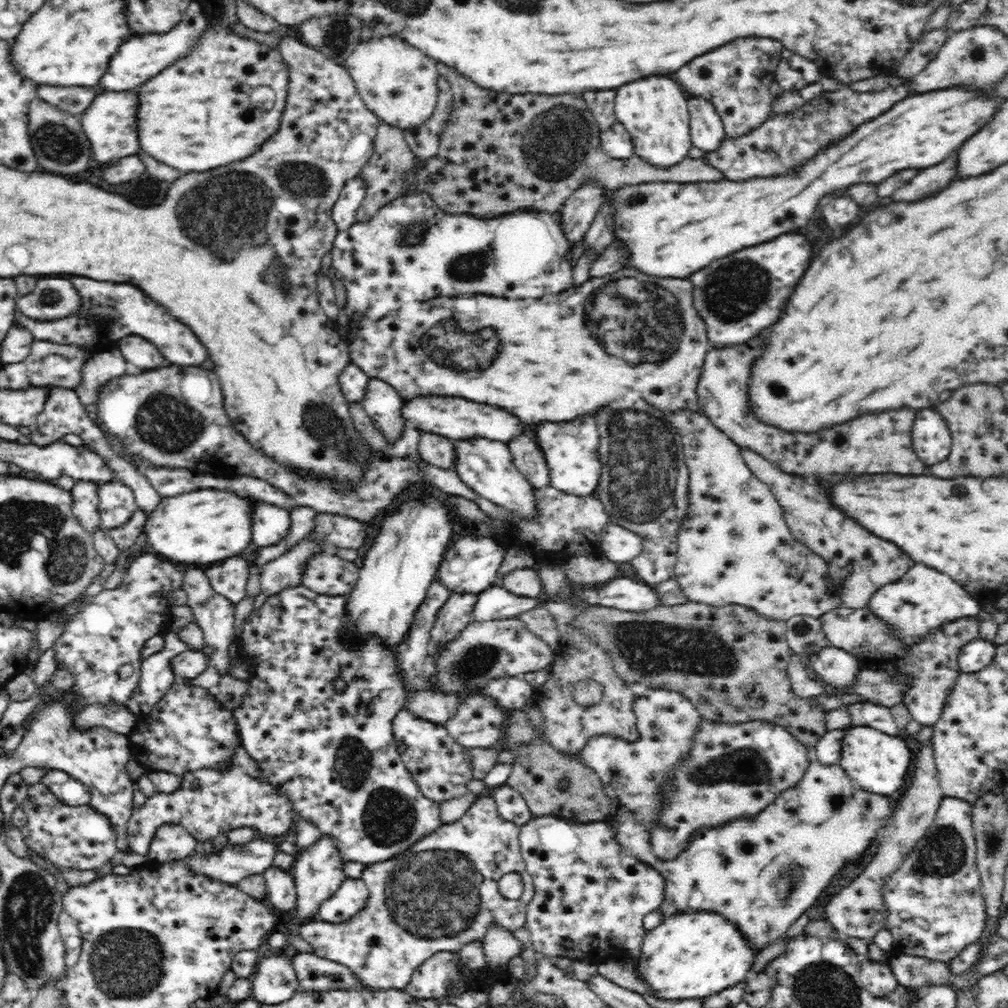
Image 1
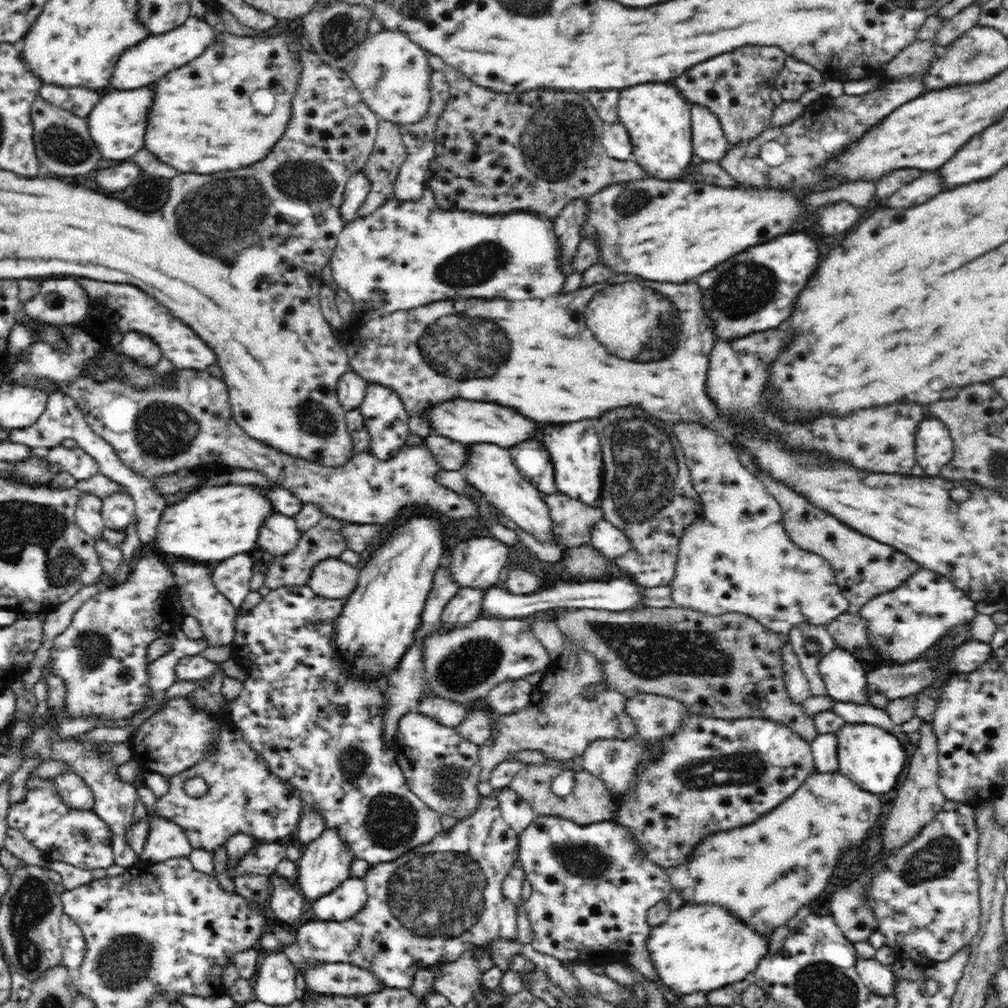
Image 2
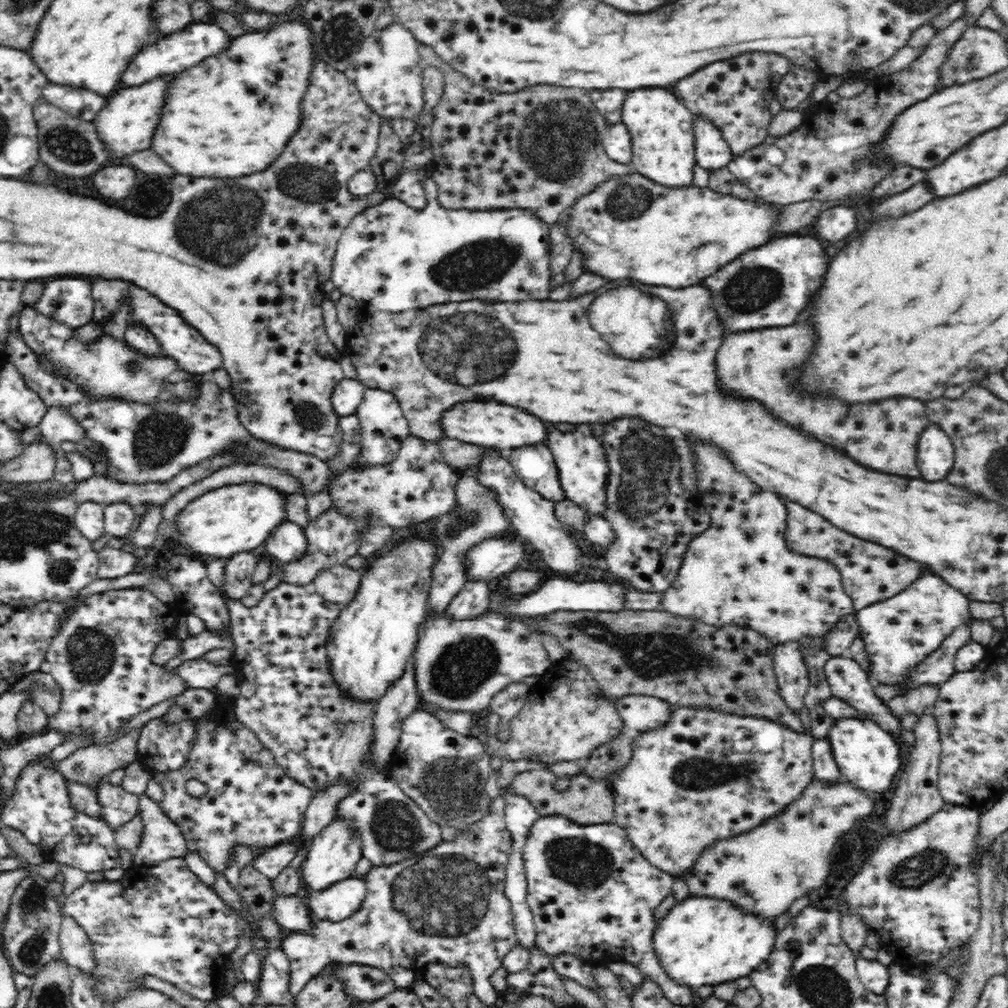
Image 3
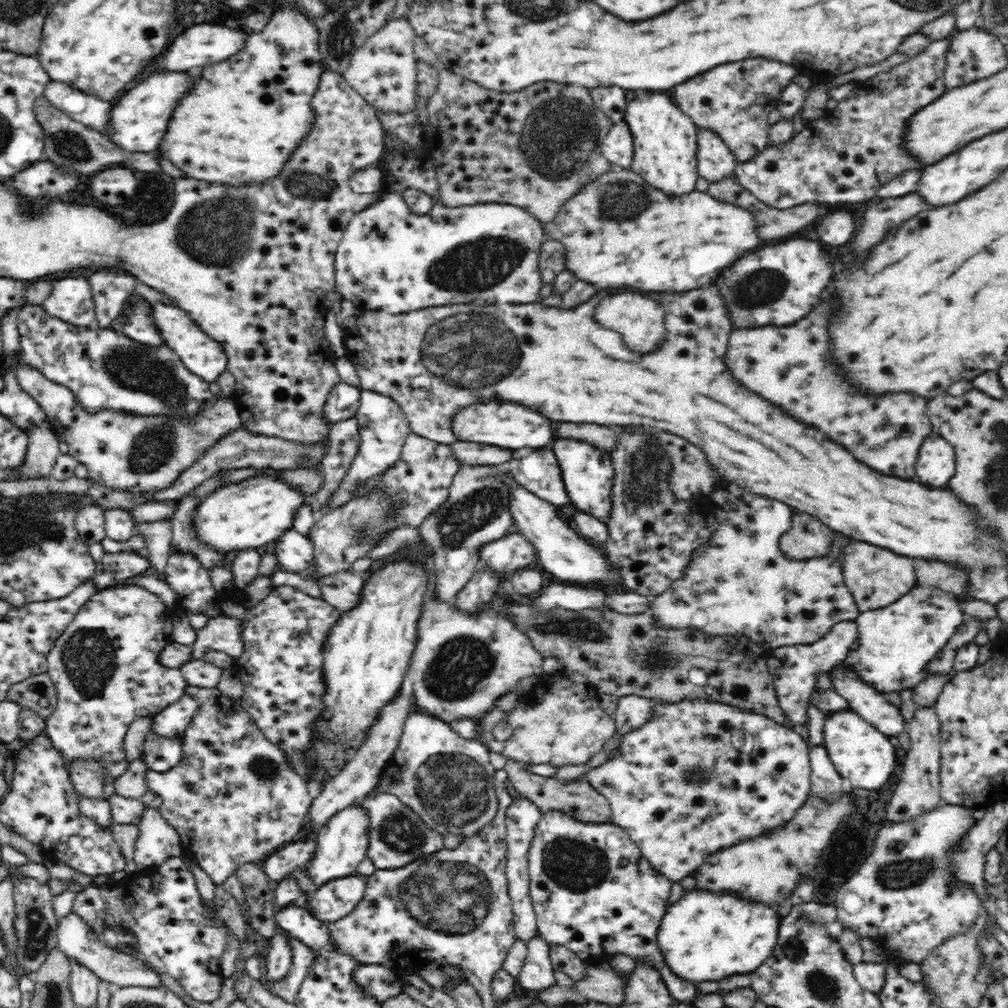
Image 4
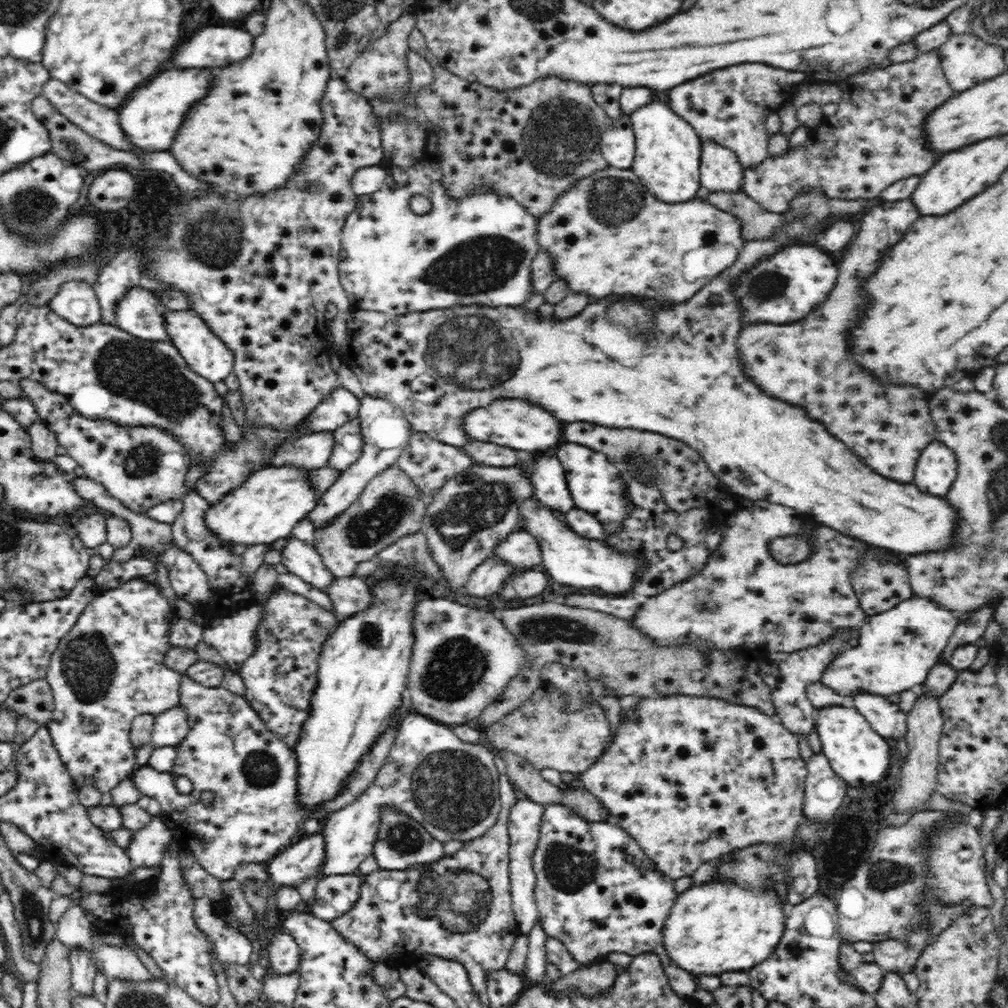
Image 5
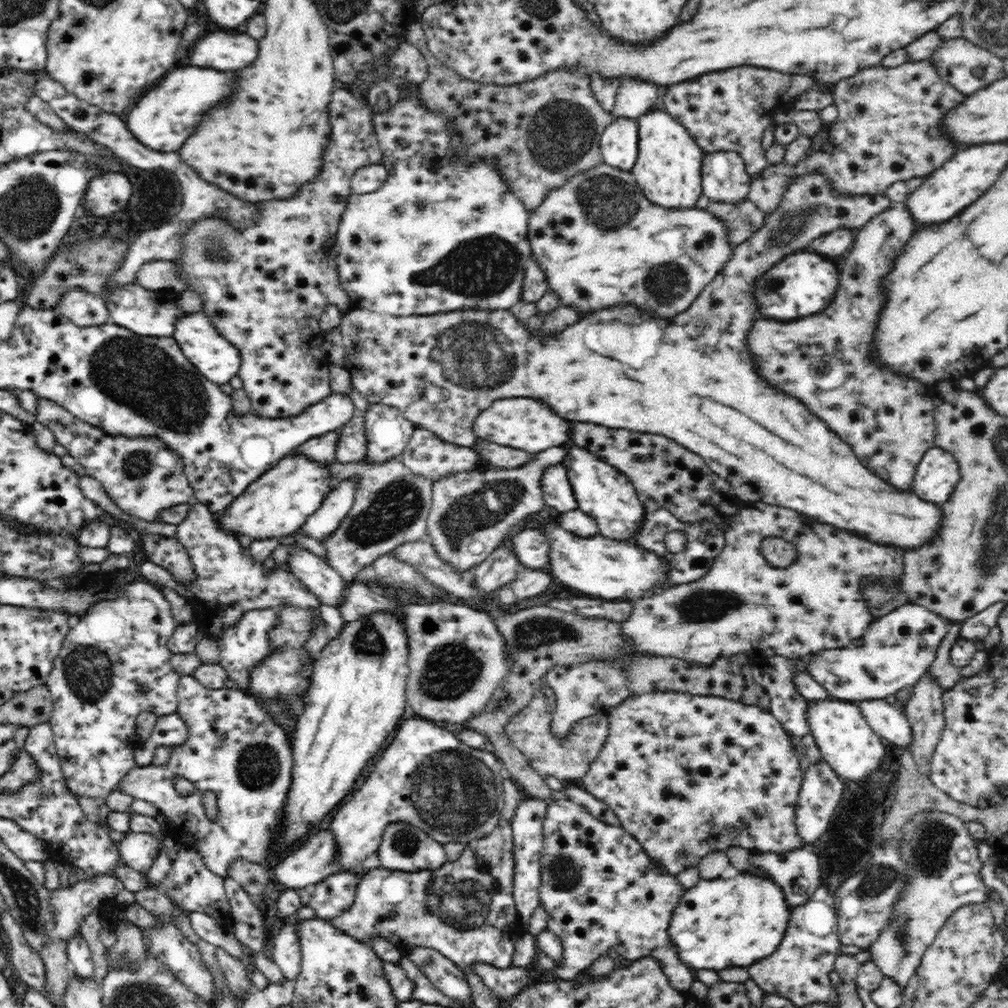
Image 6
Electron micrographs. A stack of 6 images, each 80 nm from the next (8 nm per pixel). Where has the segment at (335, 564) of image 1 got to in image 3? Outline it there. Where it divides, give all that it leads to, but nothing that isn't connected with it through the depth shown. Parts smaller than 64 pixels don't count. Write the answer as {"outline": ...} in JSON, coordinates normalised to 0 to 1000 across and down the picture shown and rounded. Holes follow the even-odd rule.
{"outline":[[[331,561],[313,570],[313,588],[325,597],[341,602],[352,592],[358,578],[357,566],[345,561]]]}

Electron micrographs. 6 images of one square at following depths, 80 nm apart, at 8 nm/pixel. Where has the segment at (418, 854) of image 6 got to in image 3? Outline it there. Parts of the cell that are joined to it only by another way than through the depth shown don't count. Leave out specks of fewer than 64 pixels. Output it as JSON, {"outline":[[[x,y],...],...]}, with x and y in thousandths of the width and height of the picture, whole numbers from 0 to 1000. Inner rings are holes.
{"outline":[[[280,577],[275,582],[264,586],[264,589],[254,601],[246,603],[242,601],[239,596],[232,595],[226,591],[222,591],[222,600],[224,600],[224,604],[226,604],[226,612],[228,612],[229,615],[229,630],[231,631],[233,639],[230,659],[238,674],[239,683],[238,688],[232,692],[232,713],[239,715],[245,720],[245,722],[253,728],[258,738],[262,740],[262,743],[270,746],[272,755],[281,762],[282,767],[285,768],[286,771],[290,771],[291,774],[305,780],[305,782],[313,783],[313,786],[315,786],[317,783],[321,783],[323,780],[328,779],[329,776],[336,775],[337,772],[344,772],[344,774],[353,776],[353,784],[349,784],[349,787],[345,788],[343,792],[336,796],[336,799],[333,800],[333,810],[331,811],[349,812],[350,817],[352,817],[354,825],[356,825],[358,847],[360,847],[371,860],[391,859],[391,857],[399,855],[399,852],[404,852],[415,846],[422,846],[429,840],[436,838],[439,833],[438,831],[437,817],[427,814],[424,808],[421,807],[421,804],[413,799],[411,793],[408,793],[405,789],[397,785],[397,781],[393,779],[392,772],[389,772],[388,768],[386,768],[386,758],[384,760],[377,760],[377,764],[373,764],[372,760],[364,760],[364,756],[361,756],[361,752],[364,752],[365,740],[368,740],[369,712],[371,712],[373,697],[353,695],[353,693],[341,689],[337,682],[331,677],[331,672],[329,672],[329,668],[327,668],[327,657],[324,655],[324,636],[327,632],[327,625],[333,613],[337,611],[339,601],[335,600],[335,598],[321,595],[321,592],[318,592],[315,588],[307,589],[302,584],[301,580],[290,580],[284,577]]]}

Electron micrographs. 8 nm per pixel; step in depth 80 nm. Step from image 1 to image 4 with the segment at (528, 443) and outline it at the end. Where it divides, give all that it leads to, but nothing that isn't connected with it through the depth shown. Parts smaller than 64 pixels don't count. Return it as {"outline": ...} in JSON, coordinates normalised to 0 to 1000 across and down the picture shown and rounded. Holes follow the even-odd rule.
{"outline":[[[520,444],[510,447],[509,452],[508,457],[500,459],[497,465],[506,469],[513,479],[553,504],[566,500],[548,446]]]}

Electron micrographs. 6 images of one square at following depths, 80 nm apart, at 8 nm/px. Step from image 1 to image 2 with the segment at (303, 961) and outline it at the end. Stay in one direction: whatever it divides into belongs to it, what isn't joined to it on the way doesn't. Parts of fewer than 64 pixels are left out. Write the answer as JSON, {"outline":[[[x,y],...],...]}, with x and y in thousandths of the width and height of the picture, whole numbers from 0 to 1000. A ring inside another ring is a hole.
{"outline":[[[315,955],[304,961],[301,969],[305,982],[316,984],[318,988],[367,987],[385,979],[365,961],[347,955]]]}

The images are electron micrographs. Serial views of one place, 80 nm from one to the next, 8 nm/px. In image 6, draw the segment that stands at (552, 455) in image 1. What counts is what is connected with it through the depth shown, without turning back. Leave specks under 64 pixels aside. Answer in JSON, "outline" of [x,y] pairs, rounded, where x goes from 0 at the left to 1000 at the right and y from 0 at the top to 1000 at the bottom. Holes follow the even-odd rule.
{"outline":[[[568,440],[558,460],[562,463],[574,505],[589,514],[595,531],[621,537],[639,524],[641,518],[639,501],[629,481],[619,469],[605,462],[600,456],[595,456],[592,451]]]}

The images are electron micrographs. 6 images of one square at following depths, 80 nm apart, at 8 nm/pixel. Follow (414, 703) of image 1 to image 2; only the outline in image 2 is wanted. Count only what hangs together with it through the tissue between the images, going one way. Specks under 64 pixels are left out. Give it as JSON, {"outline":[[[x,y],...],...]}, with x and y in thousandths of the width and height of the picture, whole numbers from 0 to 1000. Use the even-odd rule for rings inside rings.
{"outline":[[[422,688],[416,694],[414,705],[451,724],[455,717],[460,716],[462,703],[460,699]]]}

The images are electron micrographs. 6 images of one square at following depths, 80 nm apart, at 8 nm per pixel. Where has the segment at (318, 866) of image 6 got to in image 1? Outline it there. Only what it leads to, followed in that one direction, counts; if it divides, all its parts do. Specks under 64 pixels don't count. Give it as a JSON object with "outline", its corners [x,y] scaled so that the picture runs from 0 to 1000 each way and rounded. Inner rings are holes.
{"outline":[[[256,829],[239,840],[225,837],[217,846],[210,845],[205,850],[190,847],[183,853],[188,863],[196,868],[234,878],[247,868],[262,868],[271,859],[276,844],[276,834]]]}

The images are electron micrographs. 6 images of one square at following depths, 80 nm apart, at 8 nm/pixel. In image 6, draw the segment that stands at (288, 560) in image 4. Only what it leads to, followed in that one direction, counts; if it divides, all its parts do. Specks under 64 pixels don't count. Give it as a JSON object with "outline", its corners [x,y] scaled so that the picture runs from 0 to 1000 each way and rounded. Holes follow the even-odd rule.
{"outline":[[[298,542],[285,559],[287,565],[316,593],[318,599],[333,602],[339,597],[339,586],[344,578],[316,551]]]}

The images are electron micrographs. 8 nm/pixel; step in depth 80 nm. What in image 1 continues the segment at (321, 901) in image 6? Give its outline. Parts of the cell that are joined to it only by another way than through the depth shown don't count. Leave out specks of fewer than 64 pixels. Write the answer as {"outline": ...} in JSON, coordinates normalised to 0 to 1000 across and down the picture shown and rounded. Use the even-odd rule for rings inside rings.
{"outline":[[[345,870],[328,891],[318,896],[315,911],[331,918],[344,915],[361,902],[365,891],[363,877],[358,872]]]}

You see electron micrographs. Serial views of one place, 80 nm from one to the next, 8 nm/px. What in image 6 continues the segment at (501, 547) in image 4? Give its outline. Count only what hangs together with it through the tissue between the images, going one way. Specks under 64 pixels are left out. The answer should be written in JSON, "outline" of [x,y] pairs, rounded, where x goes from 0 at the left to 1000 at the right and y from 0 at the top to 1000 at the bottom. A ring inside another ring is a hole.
{"outline":[[[520,525],[505,535],[506,548],[527,564],[545,563],[545,533],[534,525]]]}

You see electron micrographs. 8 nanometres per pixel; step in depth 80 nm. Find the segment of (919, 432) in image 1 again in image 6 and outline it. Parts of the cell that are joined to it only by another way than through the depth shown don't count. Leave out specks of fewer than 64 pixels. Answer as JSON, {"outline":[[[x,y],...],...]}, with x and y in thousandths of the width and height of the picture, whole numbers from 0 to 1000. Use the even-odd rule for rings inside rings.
{"outline":[[[926,443],[911,460],[906,482],[914,495],[936,501],[952,475],[946,452],[935,444]]]}

